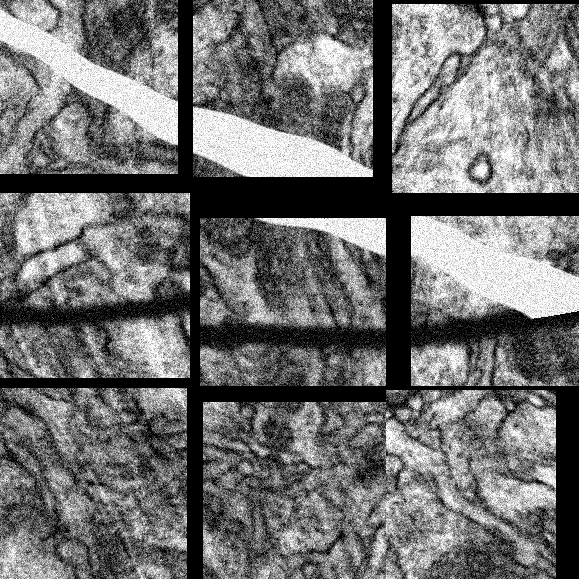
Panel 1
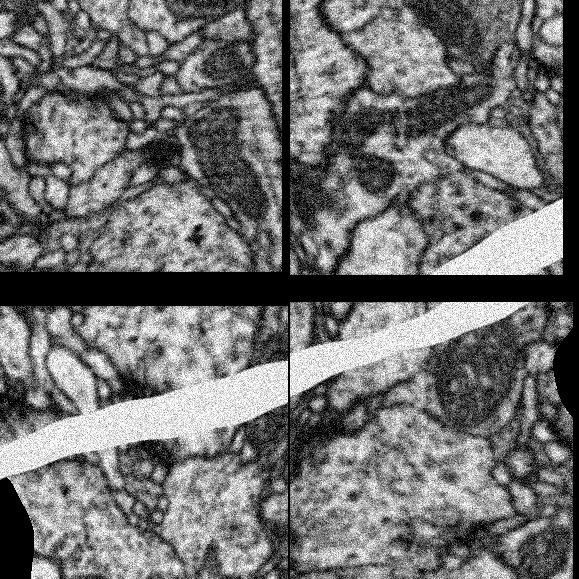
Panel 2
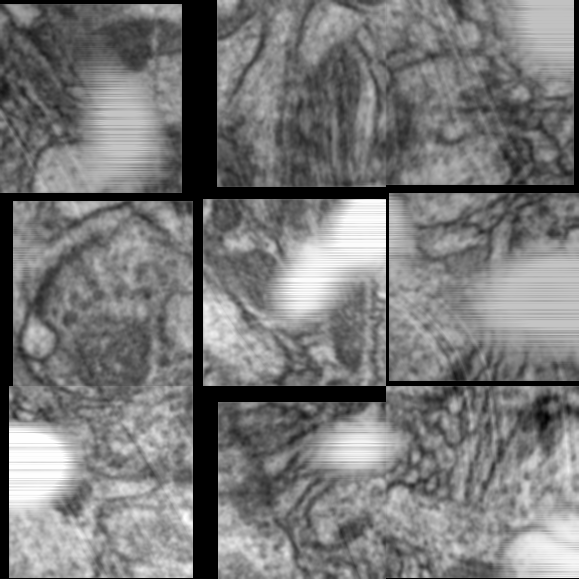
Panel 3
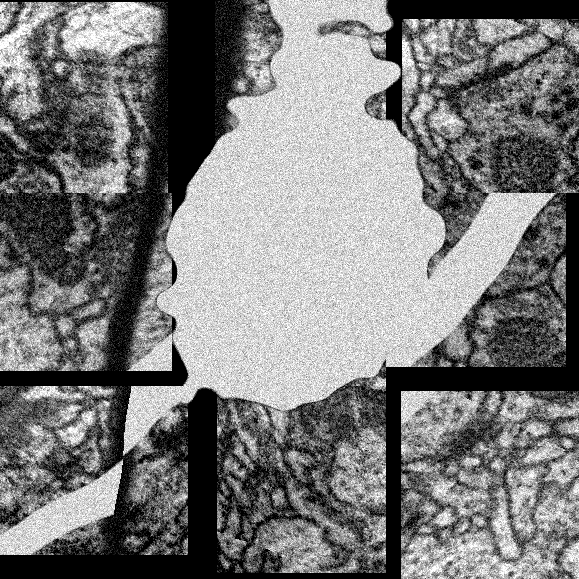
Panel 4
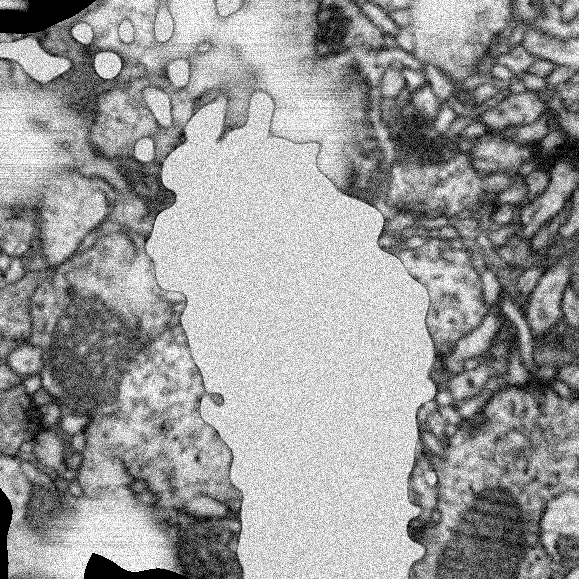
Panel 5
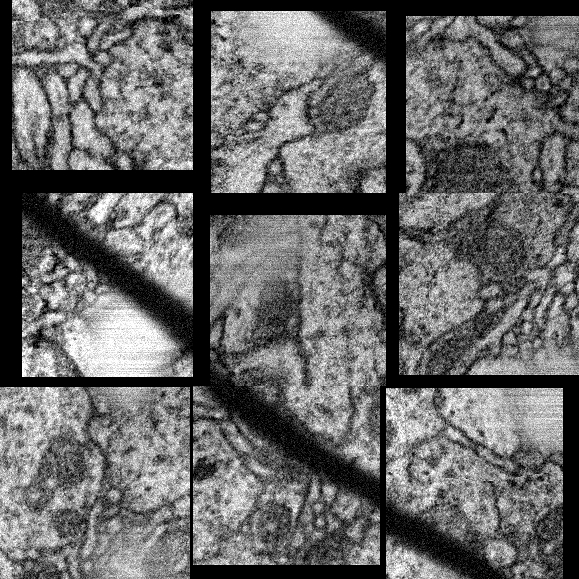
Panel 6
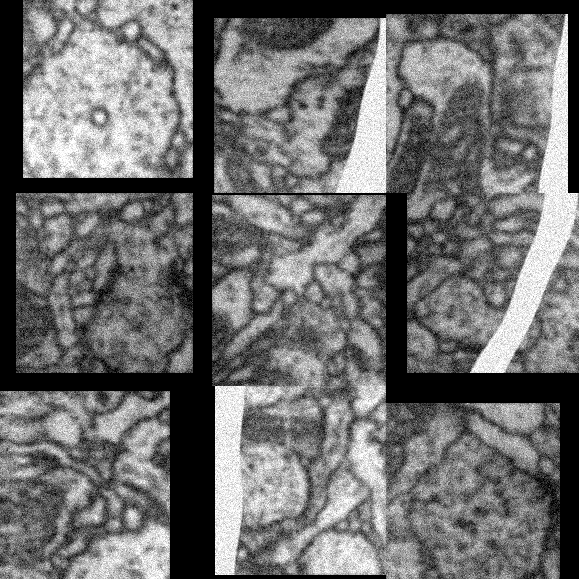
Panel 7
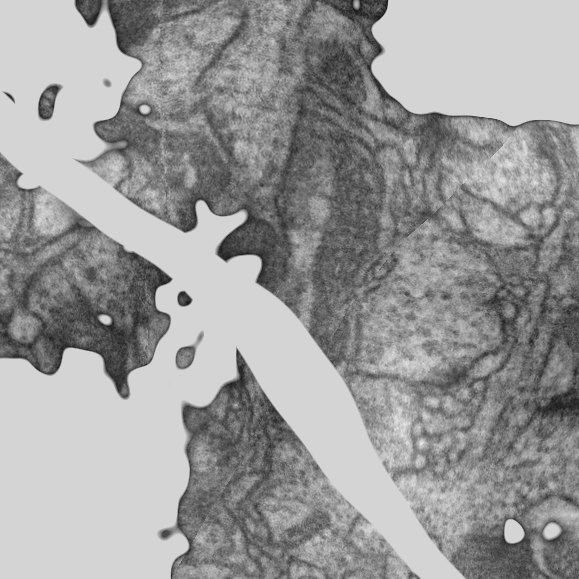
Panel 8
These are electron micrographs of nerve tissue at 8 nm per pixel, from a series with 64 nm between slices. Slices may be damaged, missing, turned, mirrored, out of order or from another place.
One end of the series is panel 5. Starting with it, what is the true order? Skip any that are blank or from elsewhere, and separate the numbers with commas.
5, 6, 2, 8, 3, 4, 1, 7

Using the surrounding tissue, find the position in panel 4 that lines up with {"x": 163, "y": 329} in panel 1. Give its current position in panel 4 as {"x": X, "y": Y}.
{"x": 8, "y": 301}

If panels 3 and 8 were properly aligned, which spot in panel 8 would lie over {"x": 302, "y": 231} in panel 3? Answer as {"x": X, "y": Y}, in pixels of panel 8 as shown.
{"x": 312, "y": 180}

